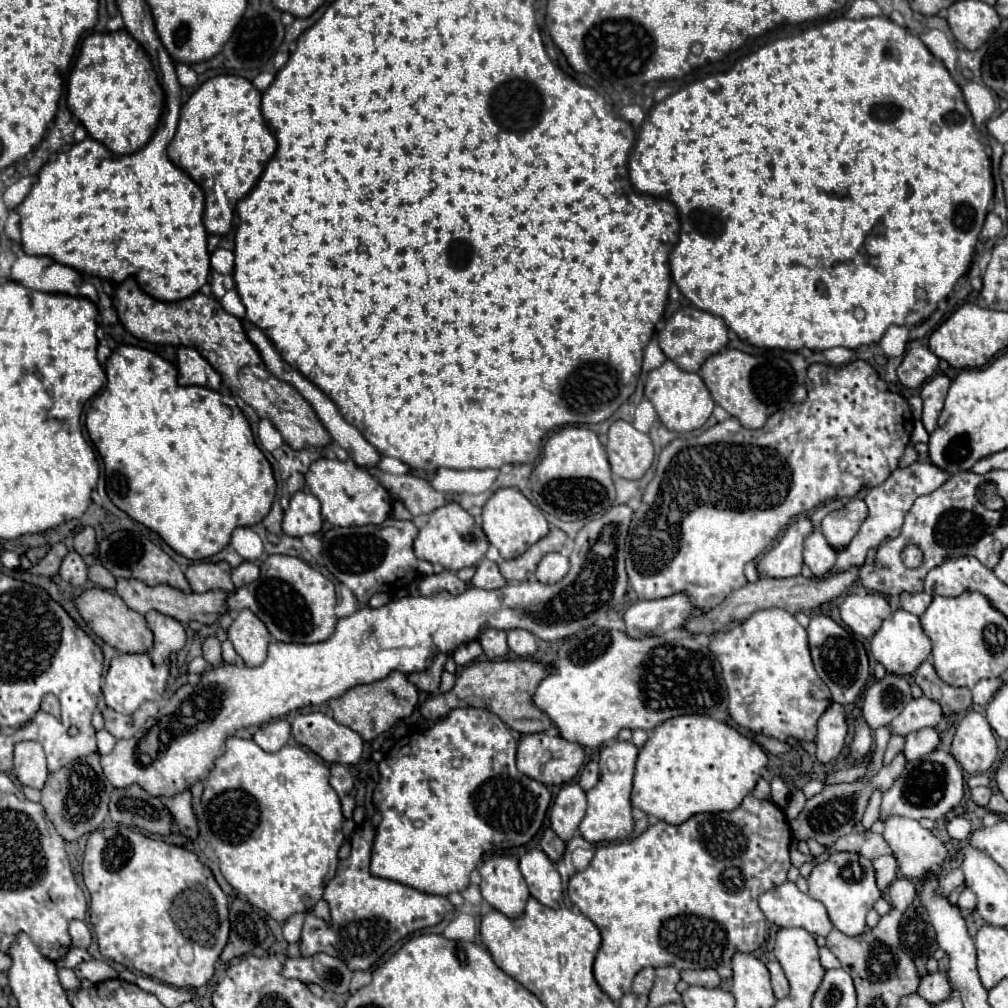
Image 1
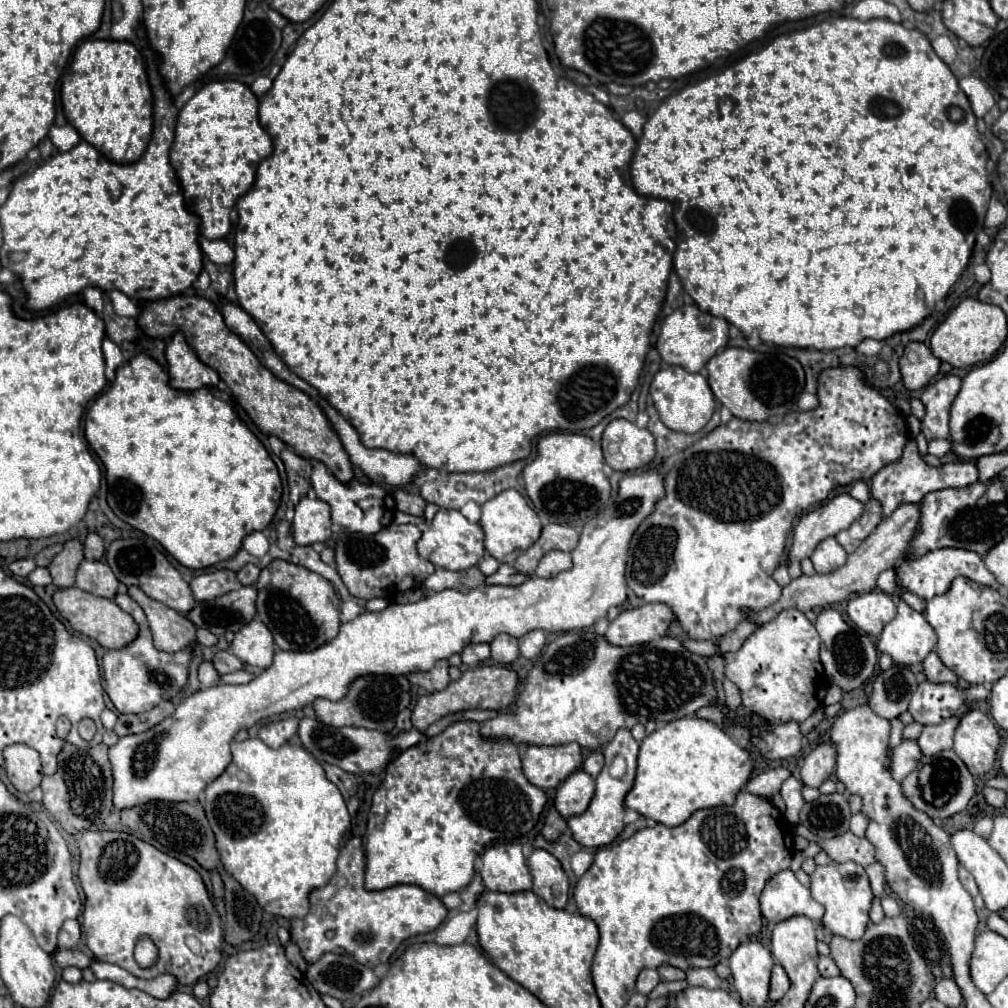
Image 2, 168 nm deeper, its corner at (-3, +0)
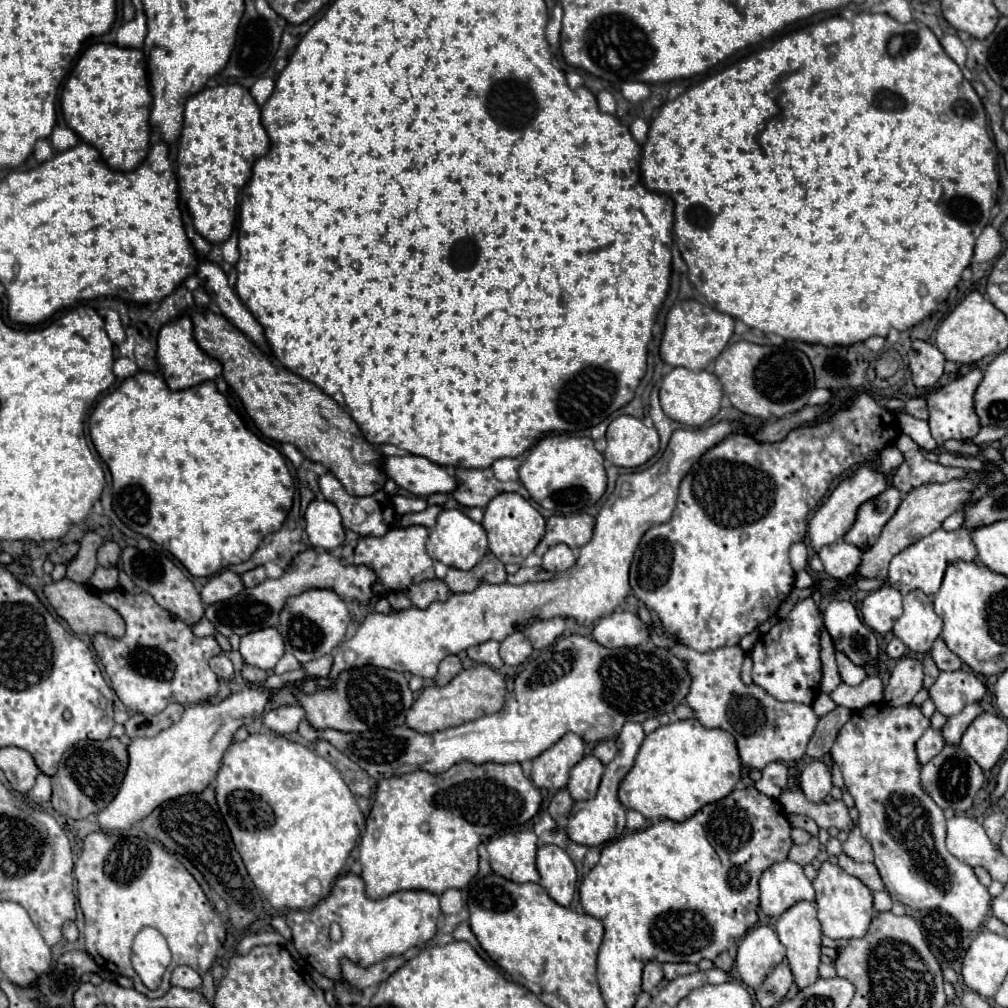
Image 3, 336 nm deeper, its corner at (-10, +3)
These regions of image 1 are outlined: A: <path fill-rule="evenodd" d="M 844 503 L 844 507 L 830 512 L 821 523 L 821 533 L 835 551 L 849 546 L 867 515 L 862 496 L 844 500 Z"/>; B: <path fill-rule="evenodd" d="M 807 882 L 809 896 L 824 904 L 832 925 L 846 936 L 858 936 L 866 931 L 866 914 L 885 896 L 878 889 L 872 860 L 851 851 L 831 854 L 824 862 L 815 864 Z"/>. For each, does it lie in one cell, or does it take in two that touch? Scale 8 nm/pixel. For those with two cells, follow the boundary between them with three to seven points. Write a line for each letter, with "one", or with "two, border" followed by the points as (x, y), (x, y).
A: one
B: one

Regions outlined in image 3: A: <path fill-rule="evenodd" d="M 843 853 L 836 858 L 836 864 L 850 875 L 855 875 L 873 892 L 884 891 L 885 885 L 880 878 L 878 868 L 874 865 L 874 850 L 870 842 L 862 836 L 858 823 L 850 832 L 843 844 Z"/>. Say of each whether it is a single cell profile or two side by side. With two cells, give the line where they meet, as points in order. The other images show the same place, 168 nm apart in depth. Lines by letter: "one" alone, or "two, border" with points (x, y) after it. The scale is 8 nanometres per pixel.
A: two, border (843, 853), (860, 862), (872, 862)

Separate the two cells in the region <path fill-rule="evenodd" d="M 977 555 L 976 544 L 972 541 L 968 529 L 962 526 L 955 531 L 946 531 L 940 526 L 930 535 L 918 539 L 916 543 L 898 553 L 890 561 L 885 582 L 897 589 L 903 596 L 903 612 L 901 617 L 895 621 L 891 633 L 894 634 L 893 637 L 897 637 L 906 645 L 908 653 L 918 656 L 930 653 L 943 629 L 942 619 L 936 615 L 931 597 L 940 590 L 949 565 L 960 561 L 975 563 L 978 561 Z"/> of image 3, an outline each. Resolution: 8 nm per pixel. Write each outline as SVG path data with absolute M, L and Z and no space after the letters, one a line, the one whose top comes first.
M940 526L930 535L918 539L916 543L893 557L890 561L889 573L885 582L897 589L902 596L911 593L911 591L919 590L931 598L940 590L944 574L949 565L960 561L975 563L978 561L977 555L976 544L972 541L968 529L962 526L955 531L946 531Z
M915 590L903 596L903 612L891 633L906 645L908 653L922 656L930 653L942 629L943 622L934 611L932 599Z

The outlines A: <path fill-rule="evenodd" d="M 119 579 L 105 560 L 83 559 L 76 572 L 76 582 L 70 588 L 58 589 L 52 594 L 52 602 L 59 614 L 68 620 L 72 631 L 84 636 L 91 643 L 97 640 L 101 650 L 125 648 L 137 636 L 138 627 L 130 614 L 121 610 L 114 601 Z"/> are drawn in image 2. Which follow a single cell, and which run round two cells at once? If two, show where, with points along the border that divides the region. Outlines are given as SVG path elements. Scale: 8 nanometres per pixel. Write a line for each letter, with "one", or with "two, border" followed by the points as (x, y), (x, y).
A: two, border (75, 585), (84, 591), (100, 597), (113, 599)

